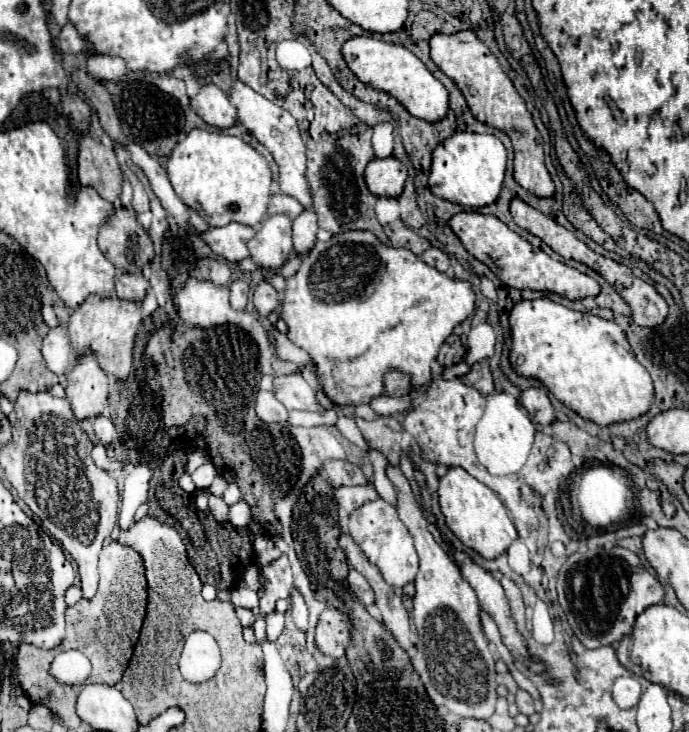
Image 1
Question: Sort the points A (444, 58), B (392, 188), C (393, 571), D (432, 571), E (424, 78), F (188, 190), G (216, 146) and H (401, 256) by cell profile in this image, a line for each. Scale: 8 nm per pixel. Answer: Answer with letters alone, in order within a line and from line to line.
A
B
C
D
E
F G
H

